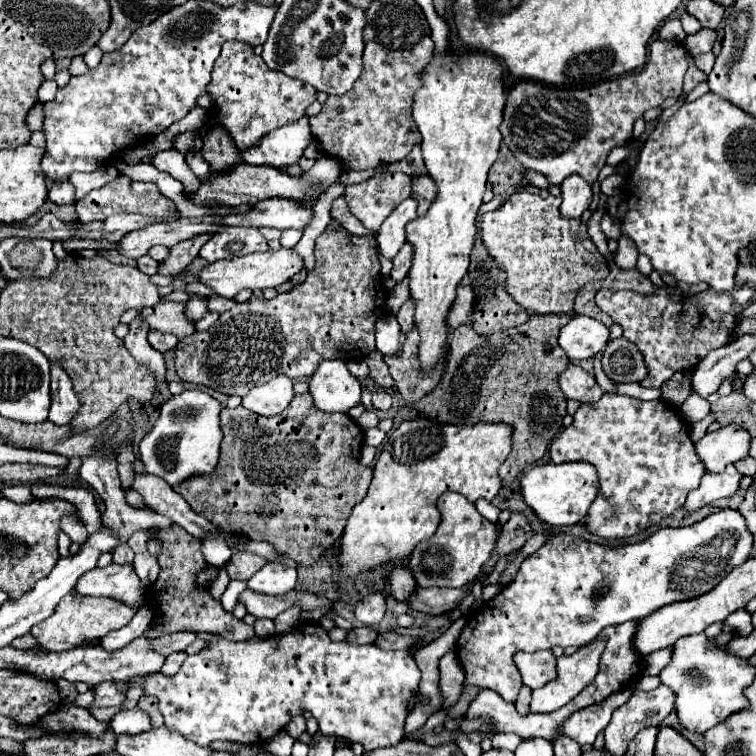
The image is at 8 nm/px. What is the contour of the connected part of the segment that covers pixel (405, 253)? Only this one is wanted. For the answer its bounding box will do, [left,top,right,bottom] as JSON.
[390,243,412,283]

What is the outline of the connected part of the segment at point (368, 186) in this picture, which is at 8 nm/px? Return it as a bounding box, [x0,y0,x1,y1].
[342,171,410,231]

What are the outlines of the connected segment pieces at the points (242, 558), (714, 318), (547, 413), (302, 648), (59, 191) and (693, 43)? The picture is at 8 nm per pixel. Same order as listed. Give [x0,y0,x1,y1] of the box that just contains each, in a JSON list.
[[228,553,266,581],[596,289,744,387],[412,315,572,487],[130,623,422,751],[48,181,74,205],[684,29,716,57]]

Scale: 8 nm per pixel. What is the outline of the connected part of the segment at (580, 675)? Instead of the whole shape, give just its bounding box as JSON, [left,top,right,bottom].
[532,641,604,713]

